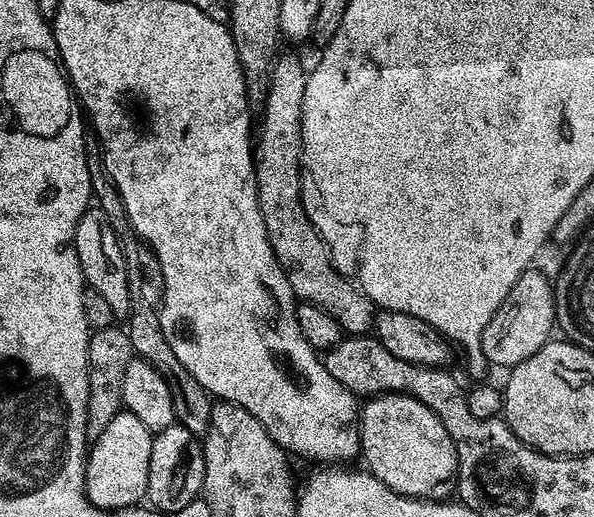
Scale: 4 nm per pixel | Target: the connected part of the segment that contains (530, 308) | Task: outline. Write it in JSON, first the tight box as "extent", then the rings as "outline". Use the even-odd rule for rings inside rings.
{"extent":[482,269,556,367],"outline":[[[537,269],[525,271],[512,285],[508,297],[496,309],[492,321],[482,334],[482,352],[487,364],[496,364],[508,367],[520,365],[520,361],[528,361],[536,349],[540,349],[544,344],[551,342],[550,330],[556,326],[554,316],[555,288],[551,280],[546,280],[546,275]]]}

